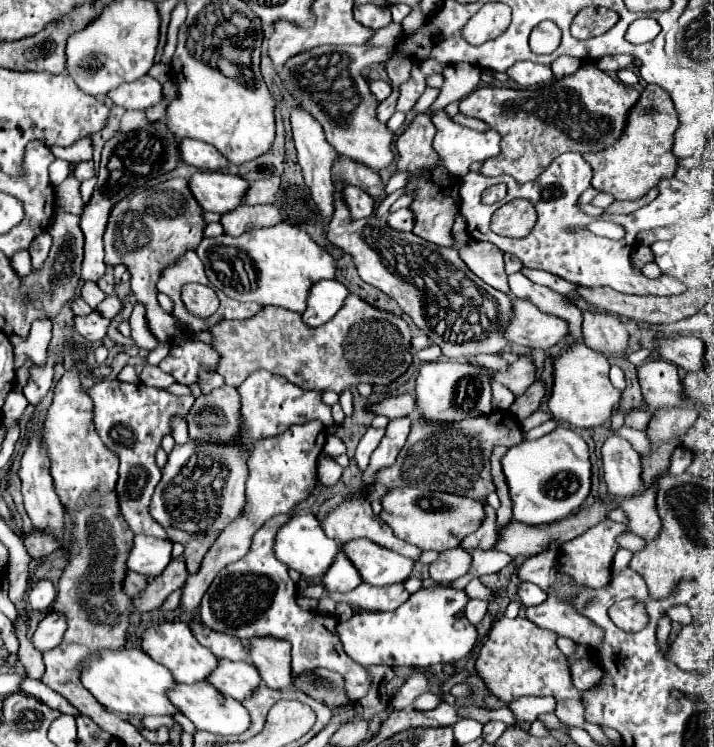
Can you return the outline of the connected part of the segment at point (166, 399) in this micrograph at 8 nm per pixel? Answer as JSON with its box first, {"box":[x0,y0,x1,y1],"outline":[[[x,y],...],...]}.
{"box":[86,380,194,540],"outline":[[[102,380],[86,388],[86,394],[94,402],[94,426],[108,450],[120,458],[120,478],[116,484],[116,496],[120,514],[128,522],[134,534],[148,534],[166,540],[164,528],[150,516],[150,496],[160,482],[160,468],[154,454],[160,448],[162,436],[170,430],[170,418],[174,414],[186,416],[194,396],[172,396],[166,390],[150,388],[146,384],[126,384],[120,380]]]}

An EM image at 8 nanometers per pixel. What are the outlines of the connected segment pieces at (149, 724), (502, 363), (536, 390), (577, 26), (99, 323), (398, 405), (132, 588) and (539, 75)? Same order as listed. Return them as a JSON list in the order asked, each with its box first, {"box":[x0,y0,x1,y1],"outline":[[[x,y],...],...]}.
[{"box":[140,716,176,730],"outline":[[[146,716],[146,718],[140,720],[142,728],[150,728],[150,730],[154,730],[154,728],[158,728],[158,726],[170,728],[175,723],[176,722],[169,716]]]},{"box":[468,354,508,372],"outline":[[[479,354],[474,358],[469,358],[468,362],[471,364],[471,360],[475,360],[475,364],[486,366],[486,368],[492,368],[494,372],[504,372],[508,368],[508,362],[500,356],[500,354]]]},{"box":[508,382,544,420],"outline":[[[534,382],[524,394],[520,394],[520,396],[514,400],[514,404],[508,408],[508,412],[510,412],[514,418],[524,420],[524,418],[528,418],[528,416],[538,408],[542,396],[544,396],[544,384],[542,384],[542,382]]]},{"box":[572,8,618,40],"outline":[[[584,8],[576,14],[572,22],[572,36],[578,40],[588,40],[606,34],[618,22],[618,14],[608,8]]]},{"box":[74,310,110,342],"outline":[[[94,310],[88,316],[74,316],[74,328],[88,340],[88,342],[100,342],[108,330],[110,320],[104,318],[98,310]]]},{"box":[368,394,414,420],"outline":[[[410,394],[386,396],[380,402],[370,404],[368,406],[368,412],[376,414],[376,416],[386,416],[388,420],[410,416],[414,412],[414,396],[410,396]]]},{"box":[122,570,146,596],"outline":[[[126,570],[126,576],[122,580],[122,586],[124,586],[124,592],[128,596],[134,596],[134,594],[138,594],[138,590],[142,590],[142,586],[146,586],[146,576],[140,576],[136,572]]]},{"box":[506,62,554,88],"outline":[[[516,62],[514,66],[506,70],[506,74],[510,76],[510,80],[514,80],[516,84],[524,88],[534,86],[534,84],[544,84],[554,78],[554,72],[550,66],[536,64],[536,62]]]}]

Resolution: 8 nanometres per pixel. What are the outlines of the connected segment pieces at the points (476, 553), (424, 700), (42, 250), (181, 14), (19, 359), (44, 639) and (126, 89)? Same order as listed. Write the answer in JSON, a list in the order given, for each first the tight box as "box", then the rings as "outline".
[{"box":[451,550,512,589],"outline":[[[470,550],[468,554],[472,556],[474,562],[472,562],[468,574],[451,584],[451,587],[455,589],[464,589],[474,578],[500,572],[502,568],[506,568],[512,562],[512,558],[508,554],[502,554],[502,552],[496,552],[496,550],[486,550],[486,552],[484,550]]]},{"box":[414,693,442,710],"outline":[[[425,693],[419,696],[414,703],[414,708],[418,710],[432,710],[434,709],[442,699],[433,693]]]},{"box":[28,232,52,270],"outline":[[[42,232],[38,238],[34,238],[34,242],[30,244],[28,252],[30,252],[30,262],[32,262],[32,270],[40,270],[42,268],[42,262],[46,260],[48,256],[48,250],[50,250],[50,244],[52,244],[52,238],[48,232]]]},{"box":[162,2,186,64],"outline":[[[180,2],[172,12],[172,20],[170,20],[170,28],[168,28],[168,42],[166,42],[164,56],[162,56],[164,64],[170,64],[170,58],[172,58],[174,48],[176,48],[176,34],[178,34],[178,28],[184,20],[186,20],[186,4]]]},{"box":[10,318,52,370],"outline":[[[42,318],[36,320],[30,328],[28,338],[20,338],[16,334],[10,334],[10,342],[14,346],[14,368],[20,370],[26,360],[32,360],[34,364],[46,362],[46,350],[52,340],[52,322]]]},{"box":[32,610,68,652],"outline":[[[56,610],[48,612],[48,616],[38,624],[38,630],[32,636],[34,646],[40,652],[52,650],[54,646],[58,646],[62,642],[66,626],[68,626],[68,622],[66,622],[66,616],[62,612],[56,612]]]},{"box":[108,76,162,110],"outline":[[[142,76],[130,84],[120,84],[108,92],[110,100],[126,110],[146,110],[162,100],[162,84],[150,76]]]}]

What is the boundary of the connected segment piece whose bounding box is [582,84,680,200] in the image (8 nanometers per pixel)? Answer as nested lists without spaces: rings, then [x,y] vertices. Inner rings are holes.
[[[648,84],[640,92],[638,102],[628,112],[622,136],[600,152],[582,154],[582,158],[592,168],[590,186],[612,194],[616,200],[636,200],[644,196],[650,188],[656,186],[660,178],[672,176],[678,168],[678,160],[672,156],[672,138],[678,126],[678,112],[670,94],[656,84]]]

